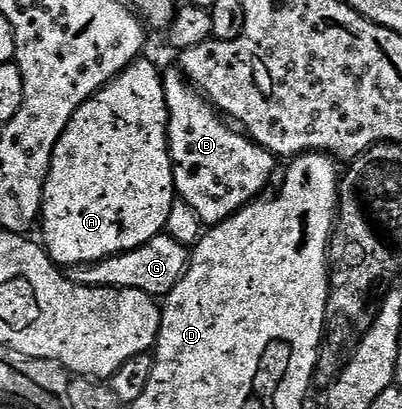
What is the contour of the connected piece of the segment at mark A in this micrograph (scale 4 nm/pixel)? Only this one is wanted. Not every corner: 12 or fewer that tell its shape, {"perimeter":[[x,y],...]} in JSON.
{"perimeter":[[163,70],[72,115],[42,196],[59,267],[127,253],[176,204]]}

